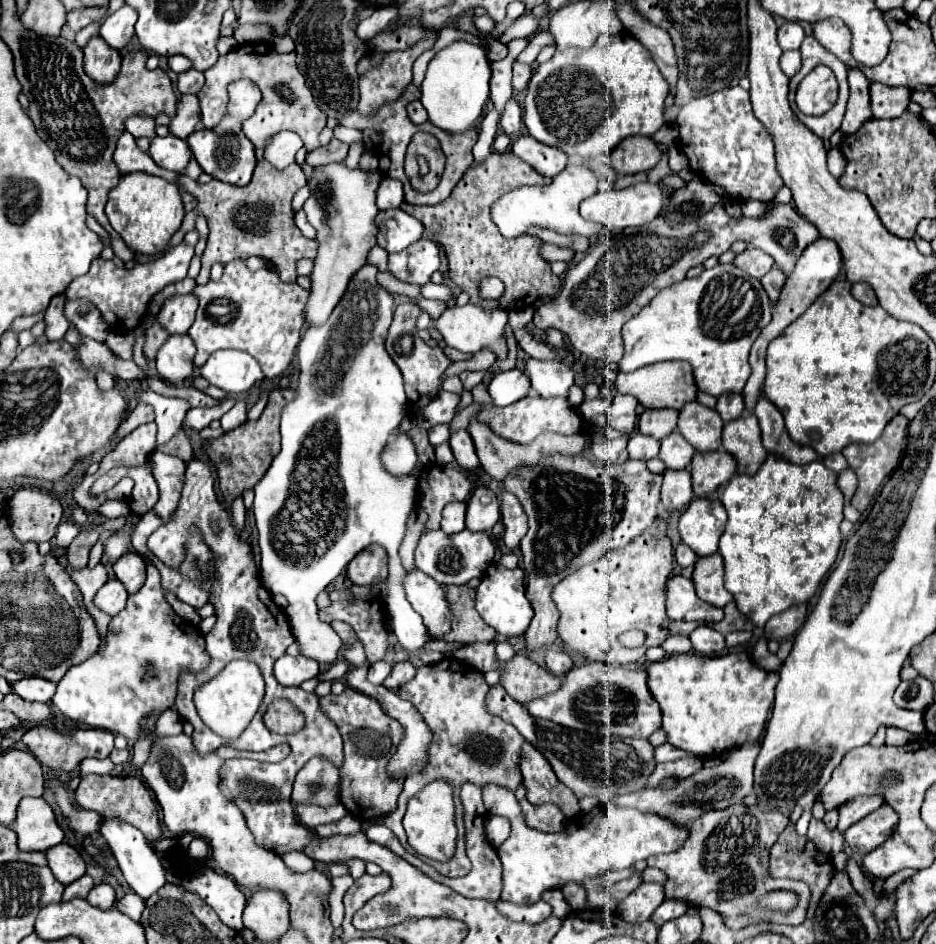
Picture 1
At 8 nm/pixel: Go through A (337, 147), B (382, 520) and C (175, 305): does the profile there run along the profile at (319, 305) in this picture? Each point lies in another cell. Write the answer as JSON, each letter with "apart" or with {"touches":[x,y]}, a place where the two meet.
{"A":{"touches":[328,162]},"B":{"touches":[338,301]},"C":"apart"}

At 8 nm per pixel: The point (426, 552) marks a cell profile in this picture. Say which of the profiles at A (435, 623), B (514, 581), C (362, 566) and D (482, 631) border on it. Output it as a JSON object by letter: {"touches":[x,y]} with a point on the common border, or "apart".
{"A":{"touches":[428,575]},"B":{"touches":[486,568]},"C":"apart","D":{"touches":[454,584]}}

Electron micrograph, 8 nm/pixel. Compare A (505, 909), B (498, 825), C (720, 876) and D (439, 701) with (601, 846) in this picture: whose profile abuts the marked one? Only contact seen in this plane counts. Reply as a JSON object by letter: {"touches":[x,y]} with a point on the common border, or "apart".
{"A":{"touches":[519,904]},"B":{"touches":[508,820]},"C":{"touches":[672,851]},"D":{"touches":[499,785]}}

